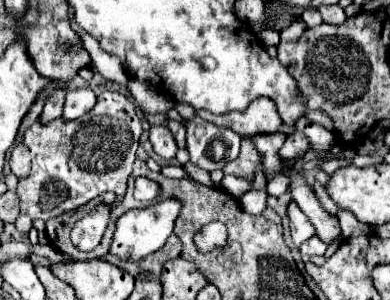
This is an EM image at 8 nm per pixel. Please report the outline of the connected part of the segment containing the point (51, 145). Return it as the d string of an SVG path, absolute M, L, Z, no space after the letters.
M116 90L102 92L96 106L76 120L56 118L42 124L38 118L22 134L22 142L32 154L32 170L26 178L18 180L20 214L28 214L32 220L50 220L56 214L88 204L102 192L114 192L116 196L126 192L140 136L142 122L134 104Z

